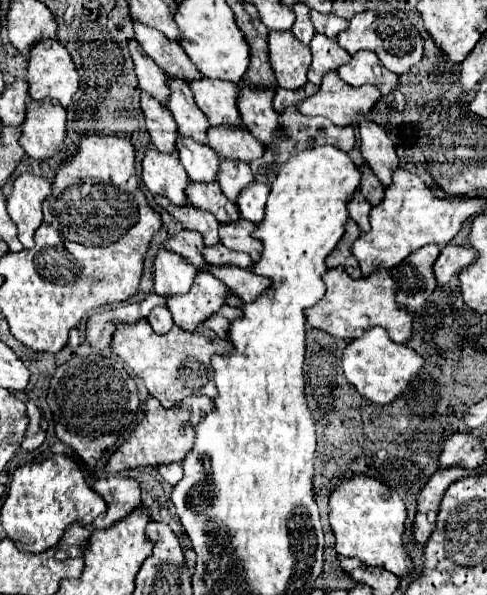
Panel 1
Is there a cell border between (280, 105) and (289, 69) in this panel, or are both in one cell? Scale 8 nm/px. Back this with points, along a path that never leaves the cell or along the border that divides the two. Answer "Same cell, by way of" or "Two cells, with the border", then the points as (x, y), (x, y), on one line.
Two cells, with the border (277, 87), (286, 88), (287, 90), (296, 90), (302, 88), (308, 81)

